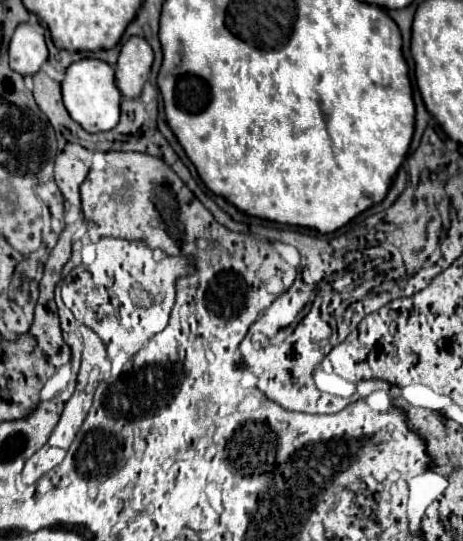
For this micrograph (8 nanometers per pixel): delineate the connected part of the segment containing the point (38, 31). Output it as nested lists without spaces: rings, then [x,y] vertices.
[[[25,22],[17,26],[9,44],[11,68],[23,76],[39,72],[47,62],[45,30],[39,22]]]

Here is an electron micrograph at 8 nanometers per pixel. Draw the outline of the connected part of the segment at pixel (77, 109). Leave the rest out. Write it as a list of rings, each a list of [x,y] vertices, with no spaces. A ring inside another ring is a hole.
[[[83,58],[79,62],[73,62],[65,72],[65,80],[61,88],[63,88],[63,102],[67,112],[87,132],[103,132],[117,126],[119,112],[121,112],[119,110],[121,92],[115,86],[113,68],[107,62],[95,60],[95,58]]]

